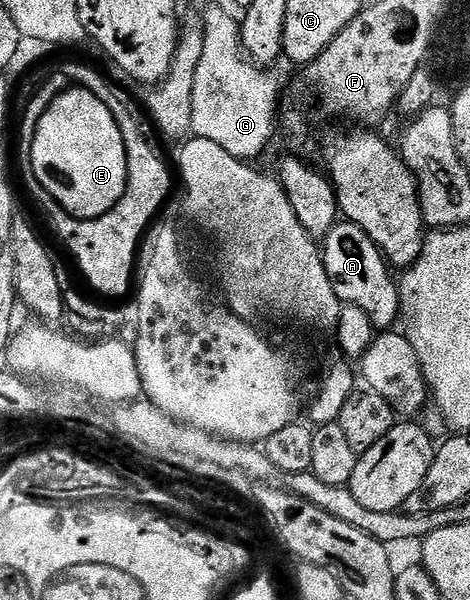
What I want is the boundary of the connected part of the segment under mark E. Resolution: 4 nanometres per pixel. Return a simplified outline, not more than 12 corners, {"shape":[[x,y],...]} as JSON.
{"shape":[[81,87],[54,97],[30,160],[73,219],[126,193],[114,113]]}

